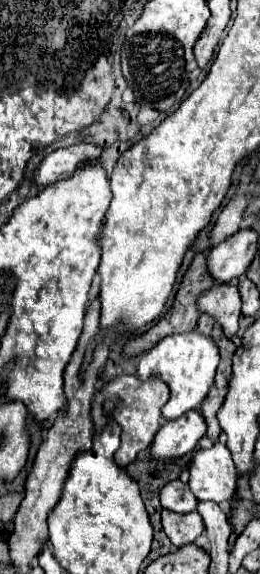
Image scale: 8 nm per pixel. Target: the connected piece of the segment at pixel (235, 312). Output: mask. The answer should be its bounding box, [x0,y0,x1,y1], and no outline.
[199,283,241,337]

